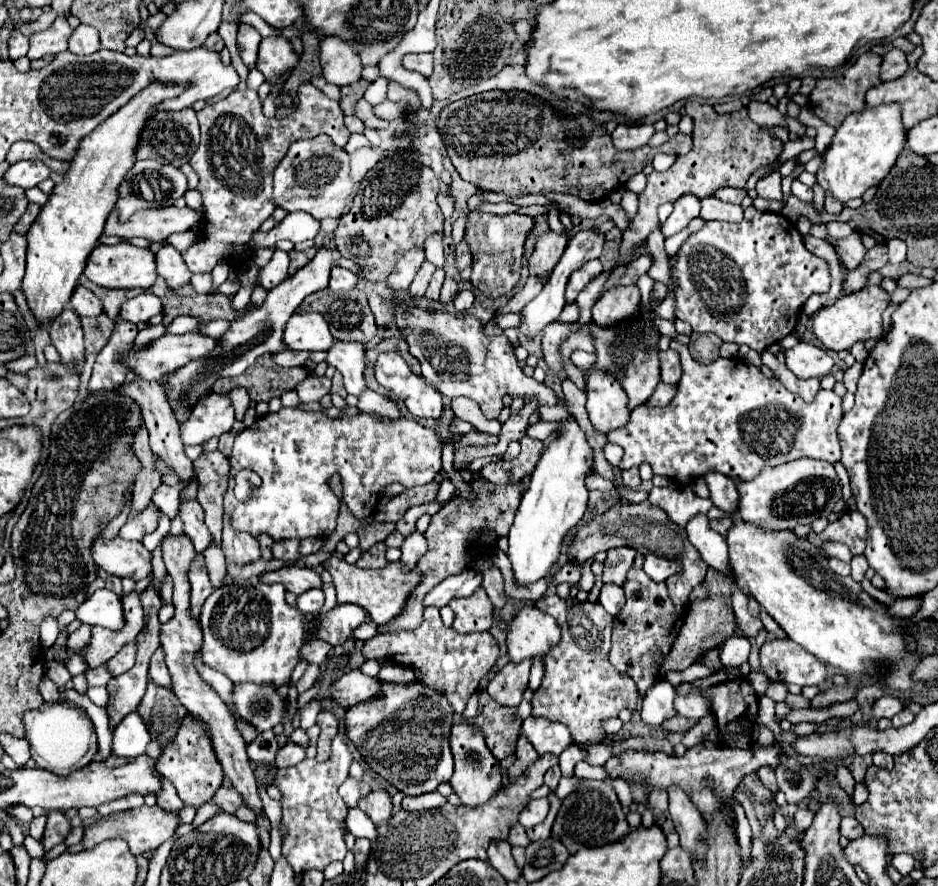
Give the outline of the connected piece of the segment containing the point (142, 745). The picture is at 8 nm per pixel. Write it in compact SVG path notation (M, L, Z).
M138 712L128 714L112 734L112 754L114 756L138 756L144 754L150 742L150 734L146 724L138 716Z

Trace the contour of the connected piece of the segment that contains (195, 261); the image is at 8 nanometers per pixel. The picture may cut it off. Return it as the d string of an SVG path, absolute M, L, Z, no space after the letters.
M310 82L298 88L298 104L294 112L284 118L266 118L256 90L236 90L220 102L206 104L196 114L200 122L200 146L190 158L190 166L200 178L198 192L206 206L206 222L202 226L204 244L202 248L182 252L194 274L210 272L218 260L236 266L236 258L226 252L226 246L234 246L234 250L246 248L250 236L272 216L276 208L272 200L272 172L292 142L328 134L336 146L344 146L350 136L340 104L326 98Z

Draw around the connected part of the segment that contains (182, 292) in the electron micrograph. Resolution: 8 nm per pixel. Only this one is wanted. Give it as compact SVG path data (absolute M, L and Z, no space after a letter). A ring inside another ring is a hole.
M158 278L152 286L152 292L162 300L164 304L164 324L168 326L176 316L188 314L198 320L198 324L208 324L212 320L234 320L246 314L252 304L248 304L244 310L234 310L230 298L224 294L198 294L190 284L170 290L164 282L164 278Z

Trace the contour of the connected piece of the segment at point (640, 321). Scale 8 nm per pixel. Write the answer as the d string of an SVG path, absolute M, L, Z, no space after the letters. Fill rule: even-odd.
M640 304L640 314L636 320L624 320L618 322L616 326L596 326L594 322L584 324L584 328L590 328L592 338L594 338L594 346L596 346L596 364L584 372L584 376L588 376L590 372L596 370L608 370L610 374L614 374L614 378L618 378L618 382L622 384L622 388L626 390L630 402L628 406L634 410L636 406L644 404L656 384L660 382L660 366L658 366L658 340L660 340L660 332L654 324L654 320L650 318L650 310Z

